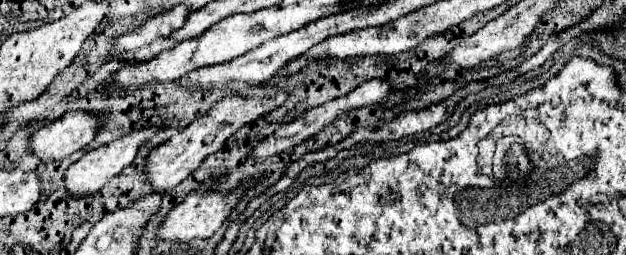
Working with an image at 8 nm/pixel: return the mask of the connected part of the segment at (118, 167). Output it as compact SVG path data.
M143 127L139 131L133 131L129 135L123 135L119 137L117 141L105 145L105 147L99 147L99 149L93 149L93 151L87 151L77 163L69 165L67 169L67 189L73 193L73 195L85 195L85 193L95 193L99 191L111 177L119 175L125 167L129 167L139 151L139 147L143 147L145 143L149 143L149 139L159 131L159 127Z

